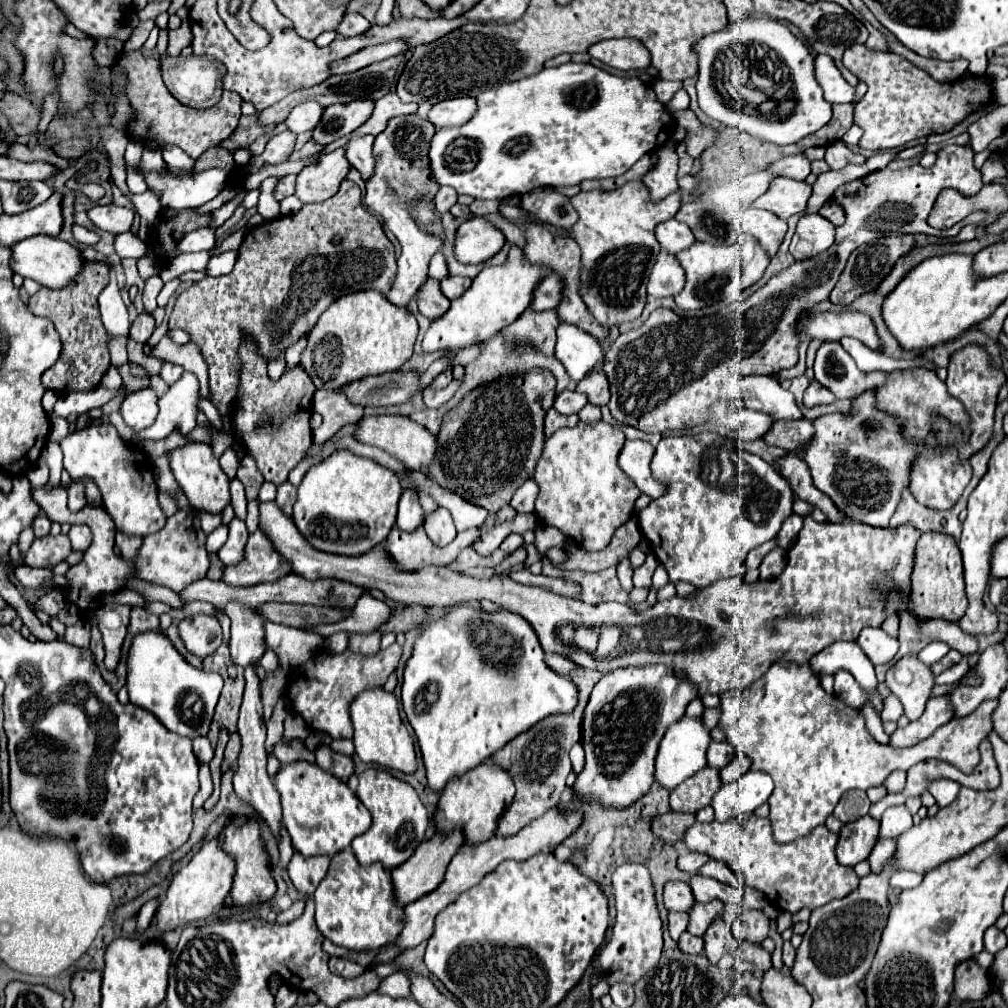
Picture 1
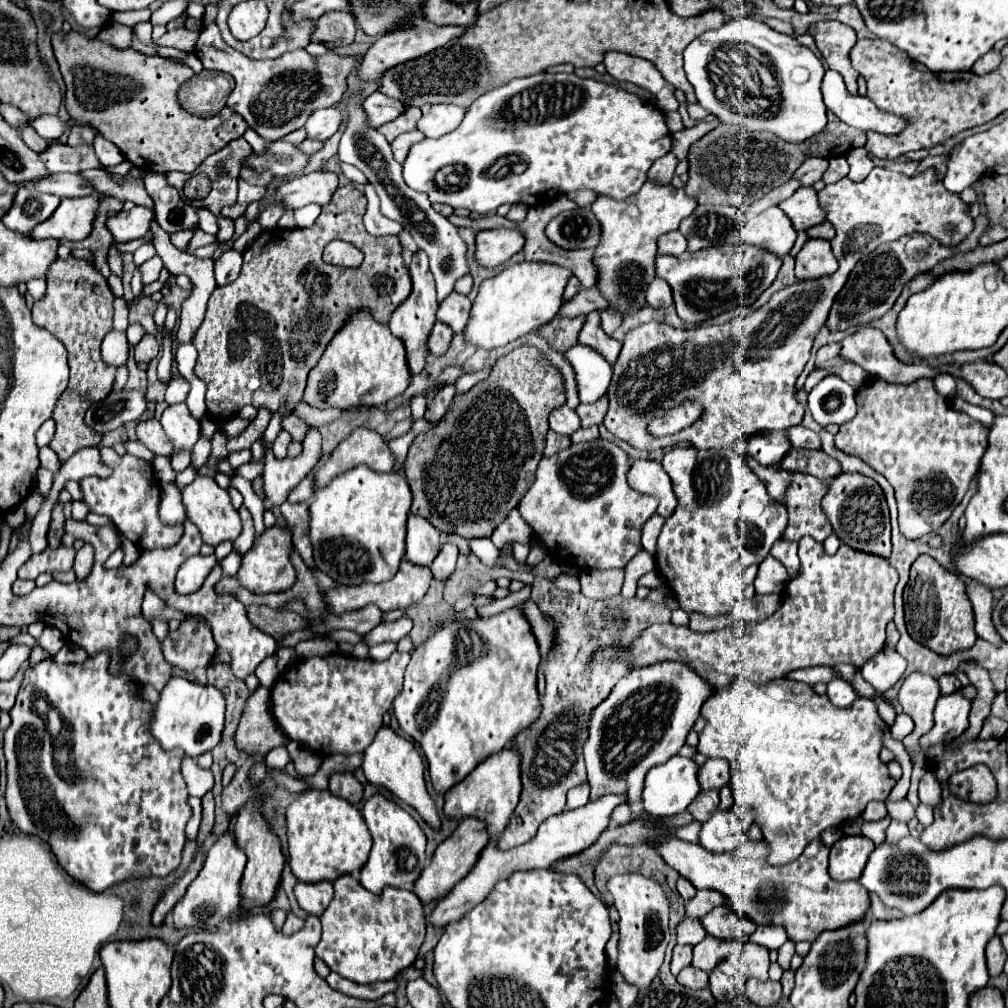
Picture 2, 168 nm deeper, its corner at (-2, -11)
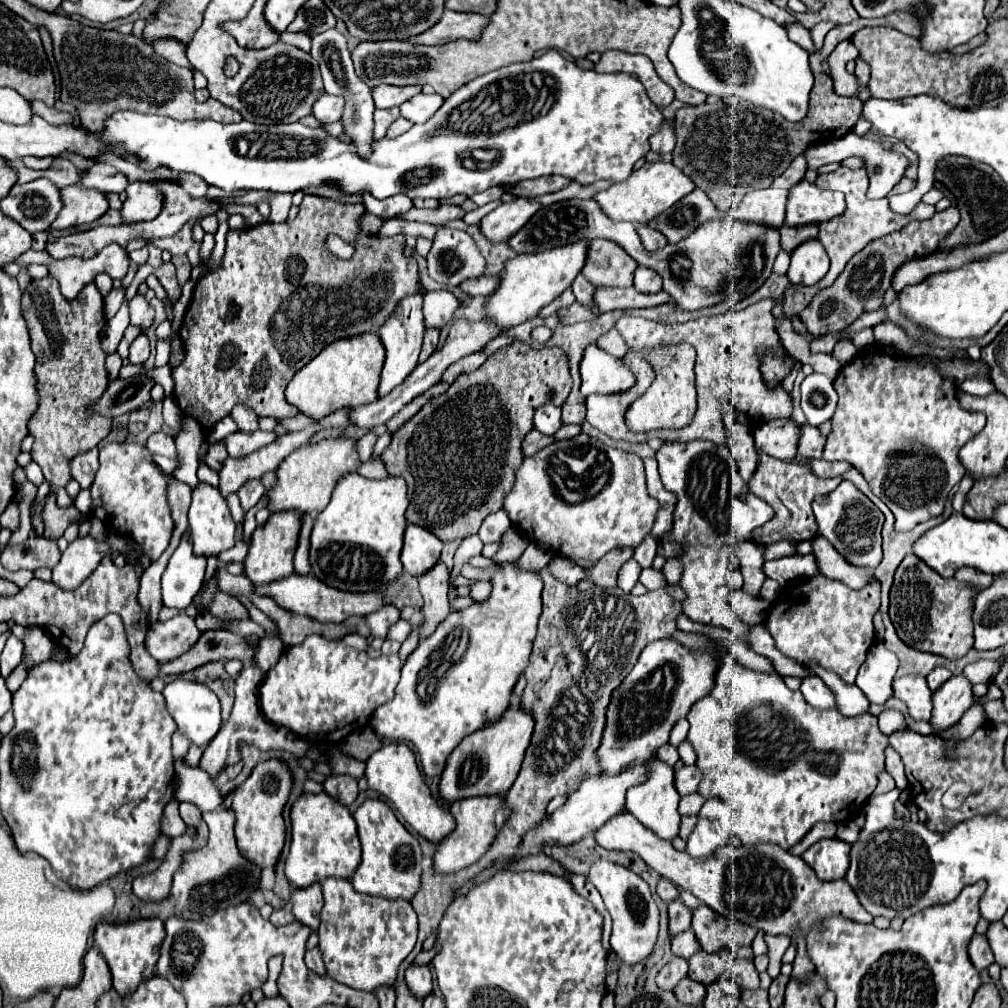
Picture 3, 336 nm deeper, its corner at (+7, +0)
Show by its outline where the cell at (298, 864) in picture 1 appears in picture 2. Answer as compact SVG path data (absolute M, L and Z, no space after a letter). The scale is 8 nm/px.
M327 880L315 884L305 884L305 882L295 884L295 898L307 914L319 916L323 908L327 908L327 904L331 902L331 896L333 896L333 884Z

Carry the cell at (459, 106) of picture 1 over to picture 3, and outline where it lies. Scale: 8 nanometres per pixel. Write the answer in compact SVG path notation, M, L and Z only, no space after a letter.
M420 93L412 99L408 99L402 107L400 107L400 113L404 119L410 119L412 123L424 123L426 119L430 119L430 115L434 115L438 111L438 107L444 103L444 99L434 93L434 95L426 95L426 93Z

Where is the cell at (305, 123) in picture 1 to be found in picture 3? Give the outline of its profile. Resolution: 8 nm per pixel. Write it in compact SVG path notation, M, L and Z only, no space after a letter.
M324 93L316 103L314 103L314 117L322 123L332 123L340 121L342 111L344 111L344 97L338 95L328 95Z

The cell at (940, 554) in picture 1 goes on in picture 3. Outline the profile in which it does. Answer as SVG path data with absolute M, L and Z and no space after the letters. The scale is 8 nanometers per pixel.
M912 553L896 569L894 585L890 589L890 621L898 637L908 647L924 653L942 655L950 661L962 659L974 643L972 609L974 593L968 583L940 577L924 561L918 561Z

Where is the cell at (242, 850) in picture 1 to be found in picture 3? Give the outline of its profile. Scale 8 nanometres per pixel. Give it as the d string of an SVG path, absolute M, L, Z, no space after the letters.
M268 759L258 763L252 775L234 791L234 813L236 813L236 839L238 849L250 861L260 867L272 867L284 847L286 825L282 819L282 809L292 791L292 771L280 759Z

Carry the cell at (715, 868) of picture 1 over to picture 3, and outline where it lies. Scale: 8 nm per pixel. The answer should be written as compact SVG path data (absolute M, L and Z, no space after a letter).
M676 899L672 903L668 903L668 931L670 937L676 937L682 931L690 929L690 919L692 915L686 913L686 907Z

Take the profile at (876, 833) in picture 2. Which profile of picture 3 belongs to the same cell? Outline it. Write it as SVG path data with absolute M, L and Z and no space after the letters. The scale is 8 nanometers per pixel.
M850 819L850 821L842 821L842 823L838 823L838 831L836 831L836 839L840 839L840 841L846 841L846 843L854 843L856 839L858 839L858 833L860 833L860 829L856 827L856 823Z

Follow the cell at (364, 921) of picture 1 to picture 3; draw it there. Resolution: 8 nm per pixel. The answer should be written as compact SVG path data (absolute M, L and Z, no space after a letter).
M328 877L322 881L324 909L320 913L320 951L326 971L338 983L358 991L374 993L378 987L394 987L400 963L414 949L418 935L418 919L408 901L386 901L356 893L350 881Z

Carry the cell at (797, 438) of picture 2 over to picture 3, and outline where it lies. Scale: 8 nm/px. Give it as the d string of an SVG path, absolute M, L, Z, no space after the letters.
M802 425L802 437L800 437L800 445L798 445L798 455L804 459L822 459L822 451L826 445L826 437L810 427L810 425Z

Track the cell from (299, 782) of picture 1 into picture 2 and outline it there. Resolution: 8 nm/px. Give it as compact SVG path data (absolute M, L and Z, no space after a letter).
M309 788L301 792L287 808L289 866L301 882L333 882L341 874L359 870L371 850L371 834L361 812L347 800L339 800L329 790Z

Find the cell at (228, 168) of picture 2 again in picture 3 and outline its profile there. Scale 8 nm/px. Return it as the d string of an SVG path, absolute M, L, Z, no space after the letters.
M182 175L182 189L184 191L190 191L190 195L194 197L204 197L206 191L208 191L208 185L200 179L200 177L194 177L194 175Z

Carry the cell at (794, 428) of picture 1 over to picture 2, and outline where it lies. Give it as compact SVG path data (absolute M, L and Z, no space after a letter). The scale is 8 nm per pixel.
M791 448L783 460L779 462L781 468L791 472L807 472L817 476L819 480L831 480L841 470L839 460L831 458L823 450L807 450L807 448Z

